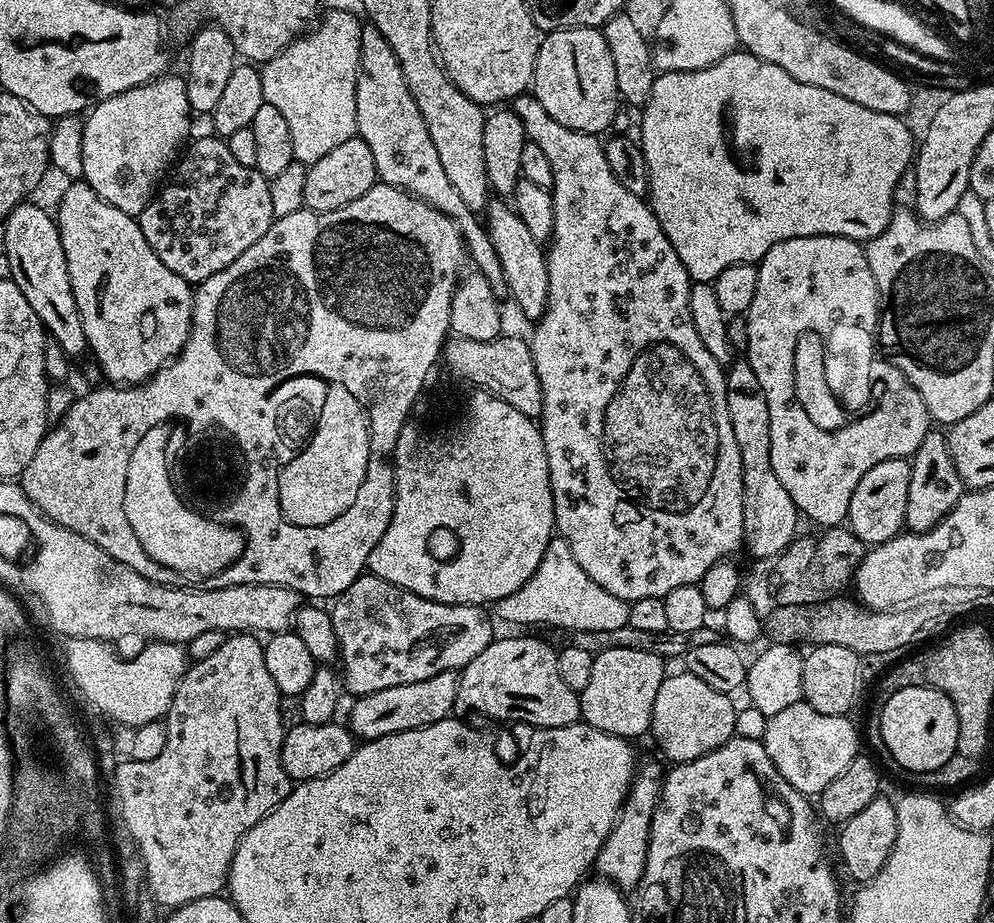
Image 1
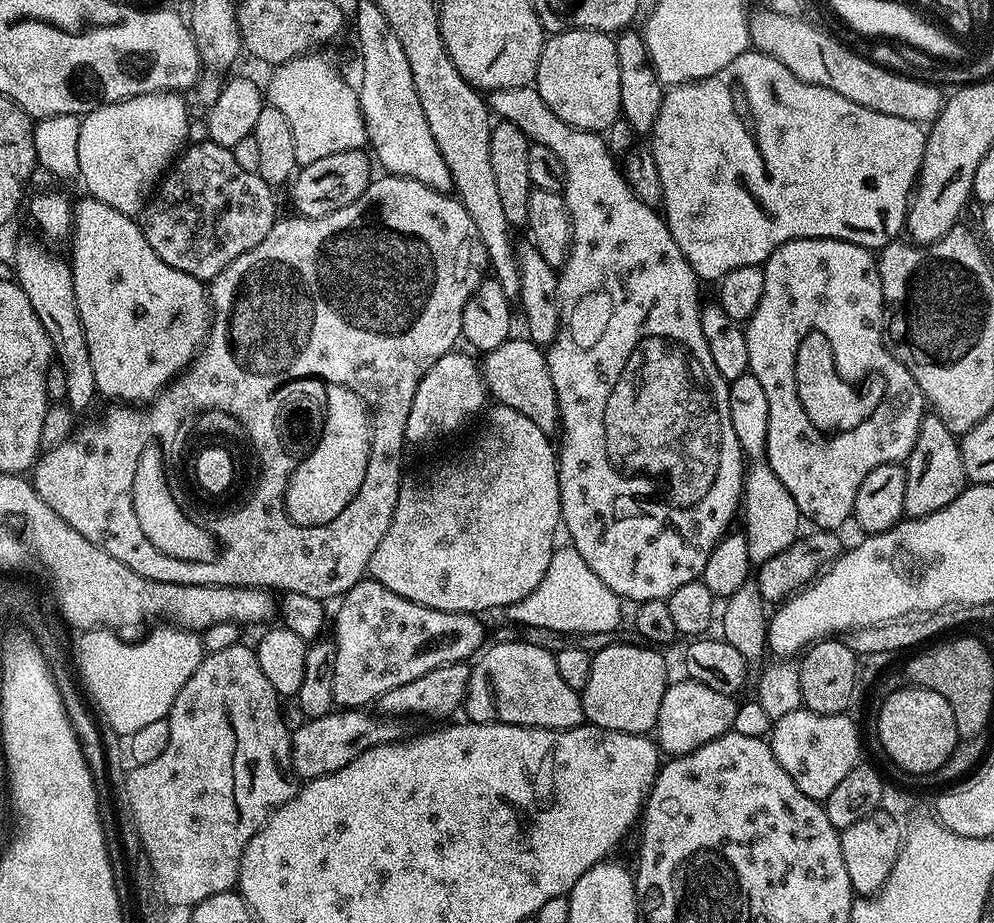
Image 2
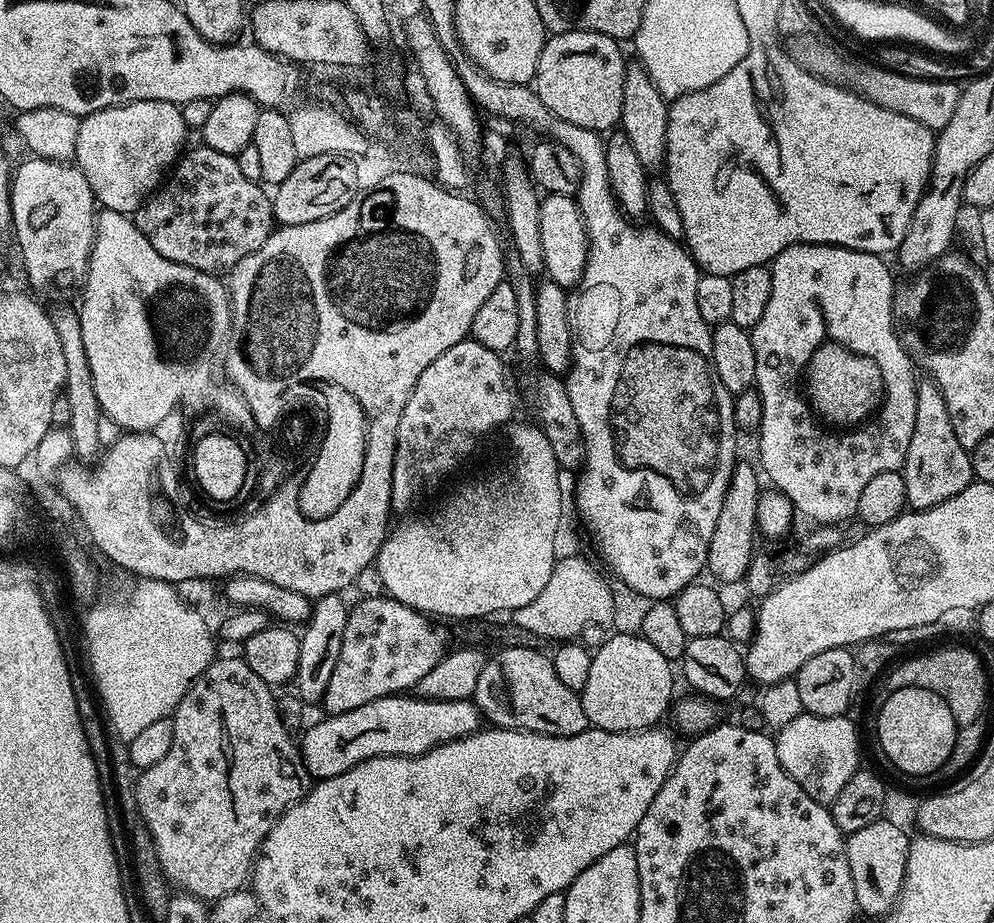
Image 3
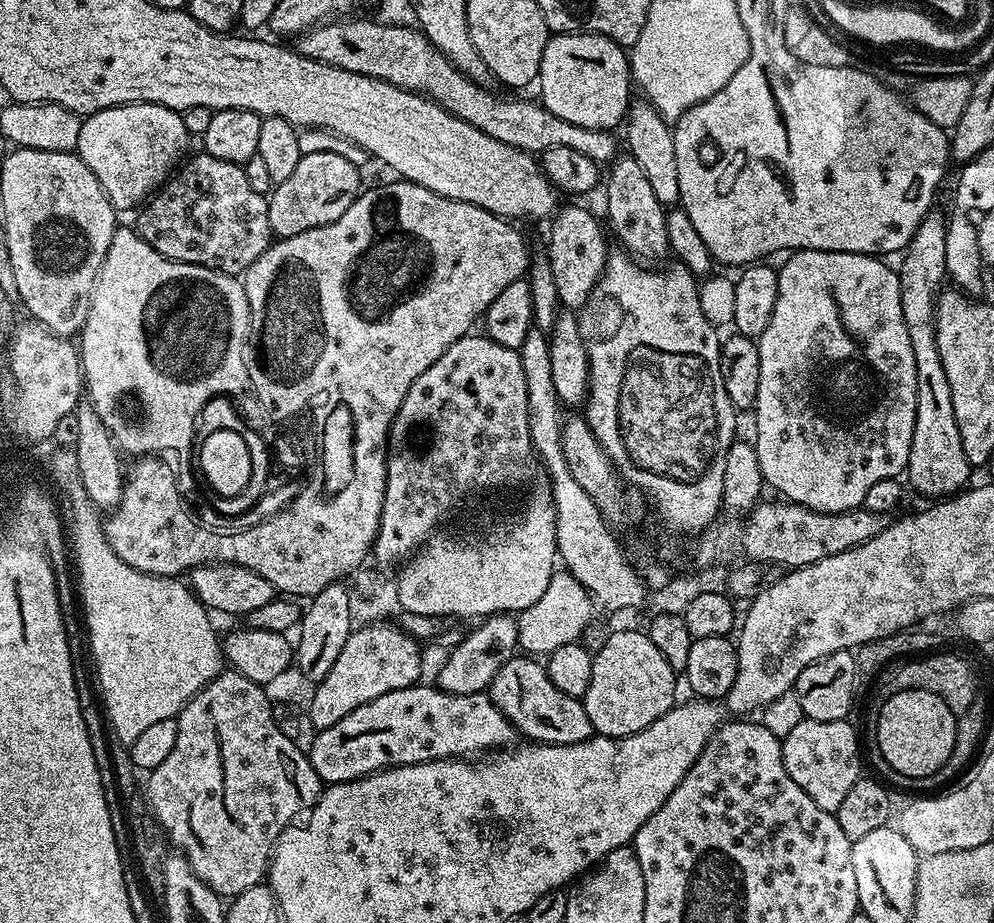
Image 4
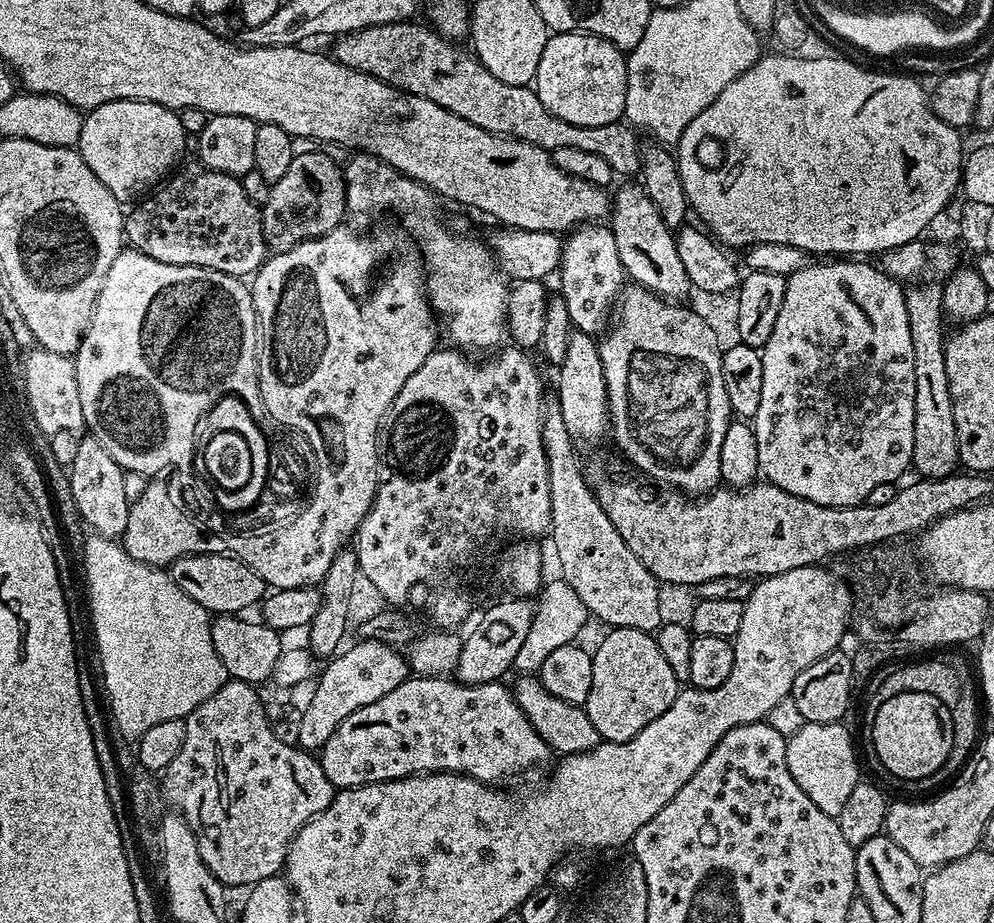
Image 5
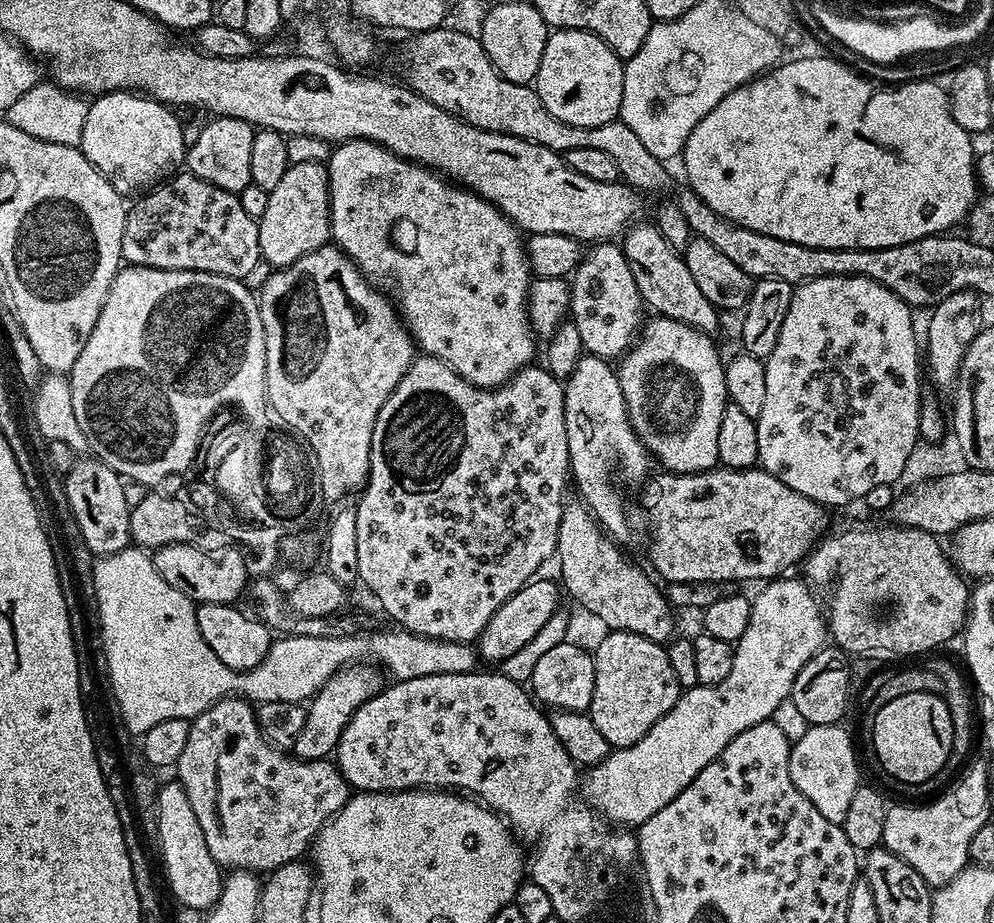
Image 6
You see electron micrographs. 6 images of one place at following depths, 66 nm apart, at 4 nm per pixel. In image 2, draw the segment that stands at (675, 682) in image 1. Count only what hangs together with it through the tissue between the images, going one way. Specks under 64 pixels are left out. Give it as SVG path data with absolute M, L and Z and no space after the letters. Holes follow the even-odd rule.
M687 678L681 680L682 682L673 681L663 695L662 706L658 710L658 722L654 729L660 750L671 757L684 756L731 731L738 716L735 697L724 695Z

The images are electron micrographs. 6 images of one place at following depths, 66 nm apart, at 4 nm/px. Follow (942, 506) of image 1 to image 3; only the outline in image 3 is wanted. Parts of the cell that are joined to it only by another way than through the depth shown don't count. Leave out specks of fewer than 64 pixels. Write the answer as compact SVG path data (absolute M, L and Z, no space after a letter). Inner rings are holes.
M931 378L921 379L916 386L914 434L910 434L910 450L906 450L902 475L906 482L907 507L917 512L938 506L938 502L946 502L954 494L962 494L966 486L974 483L969 449L958 442L958 434L950 426L950 414L946 414L946 398L942 398L942 390L938 390Z

